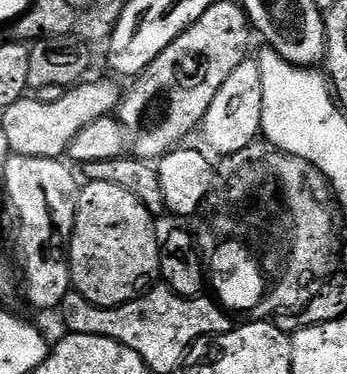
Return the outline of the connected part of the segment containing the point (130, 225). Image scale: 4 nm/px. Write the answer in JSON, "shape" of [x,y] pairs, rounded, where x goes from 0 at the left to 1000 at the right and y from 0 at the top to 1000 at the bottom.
{"shape":[[[254,487],[231,511],[219,594],[207,602],[190,660],[216,783],[277,818],[349,818],[427,783],[461,727],[464,639],[455,626],[450,636],[450,604],[438,594],[447,594],[441,572],[398,532],[375,524],[363,503],[340,503],[340,492]]]}

